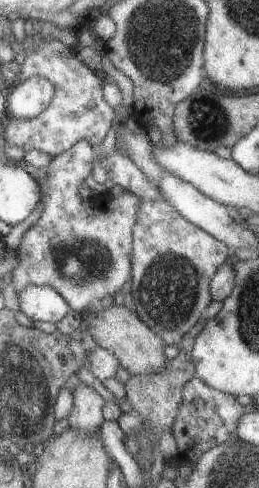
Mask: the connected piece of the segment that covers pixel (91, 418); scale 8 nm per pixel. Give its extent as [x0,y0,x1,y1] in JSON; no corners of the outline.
[67,381,105,435]

